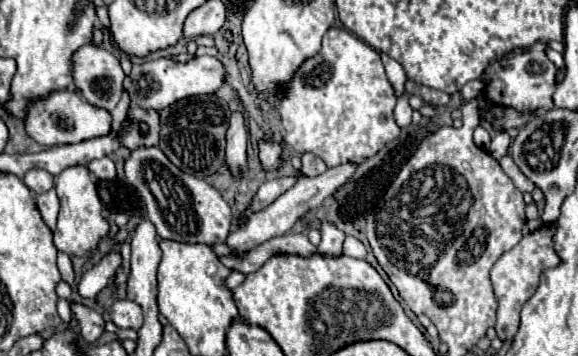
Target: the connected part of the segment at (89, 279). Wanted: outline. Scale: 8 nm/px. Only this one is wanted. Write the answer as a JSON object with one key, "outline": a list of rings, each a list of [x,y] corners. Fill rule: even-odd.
{"outline":[[[108,254],[102,258],[98,266],[94,266],[90,272],[84,274],[84,278],[78,284],[78,294],[82,298],[94,298],[100,290],[108,286],[108,282],[114,278],[114,270],[120,266],[120,254]]]}

